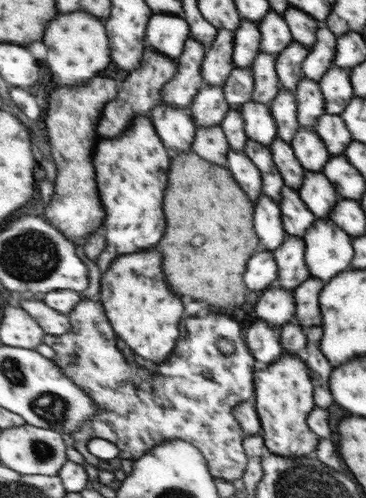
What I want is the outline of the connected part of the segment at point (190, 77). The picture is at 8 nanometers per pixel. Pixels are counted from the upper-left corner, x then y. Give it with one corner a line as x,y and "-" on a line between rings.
190,38
186,42
186,50
178,59
178,73
162,91
163,104
169,104
176,108
191,109
195,96
206,83
202,76
202,65
206,61
207,45
202,41

